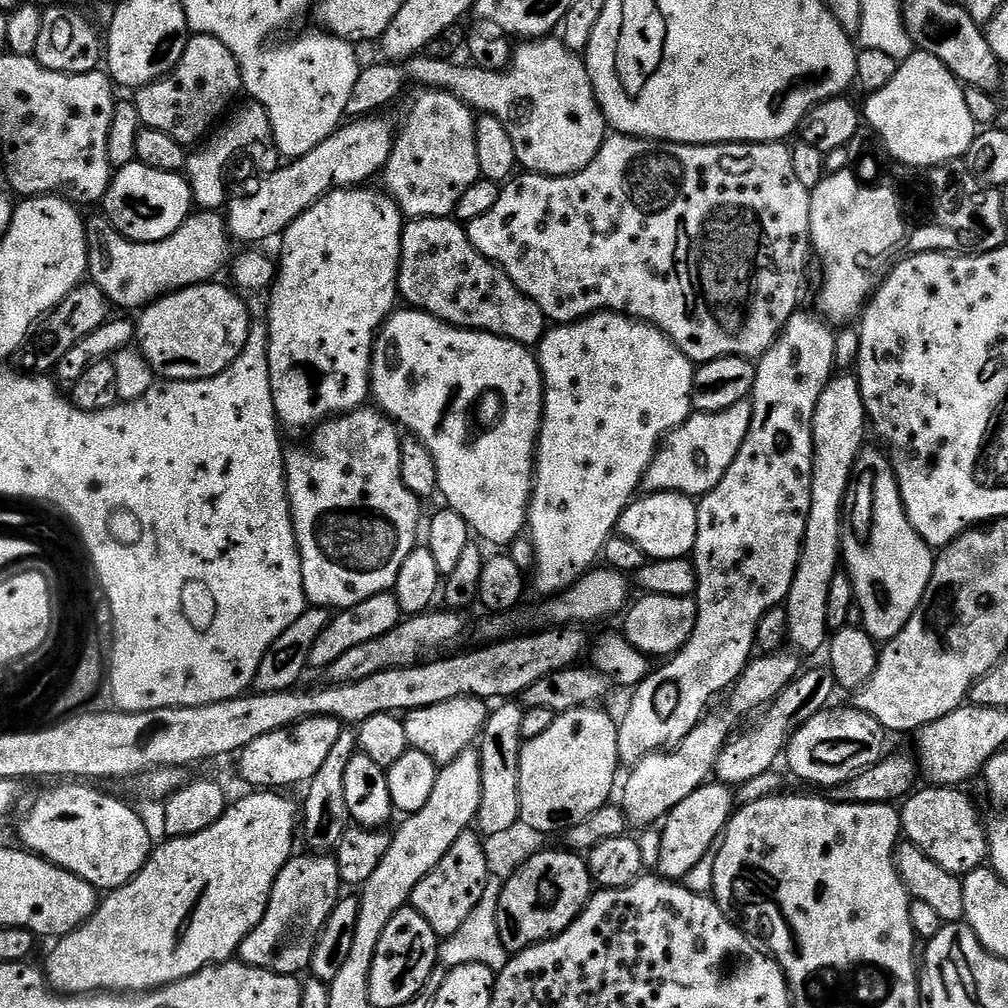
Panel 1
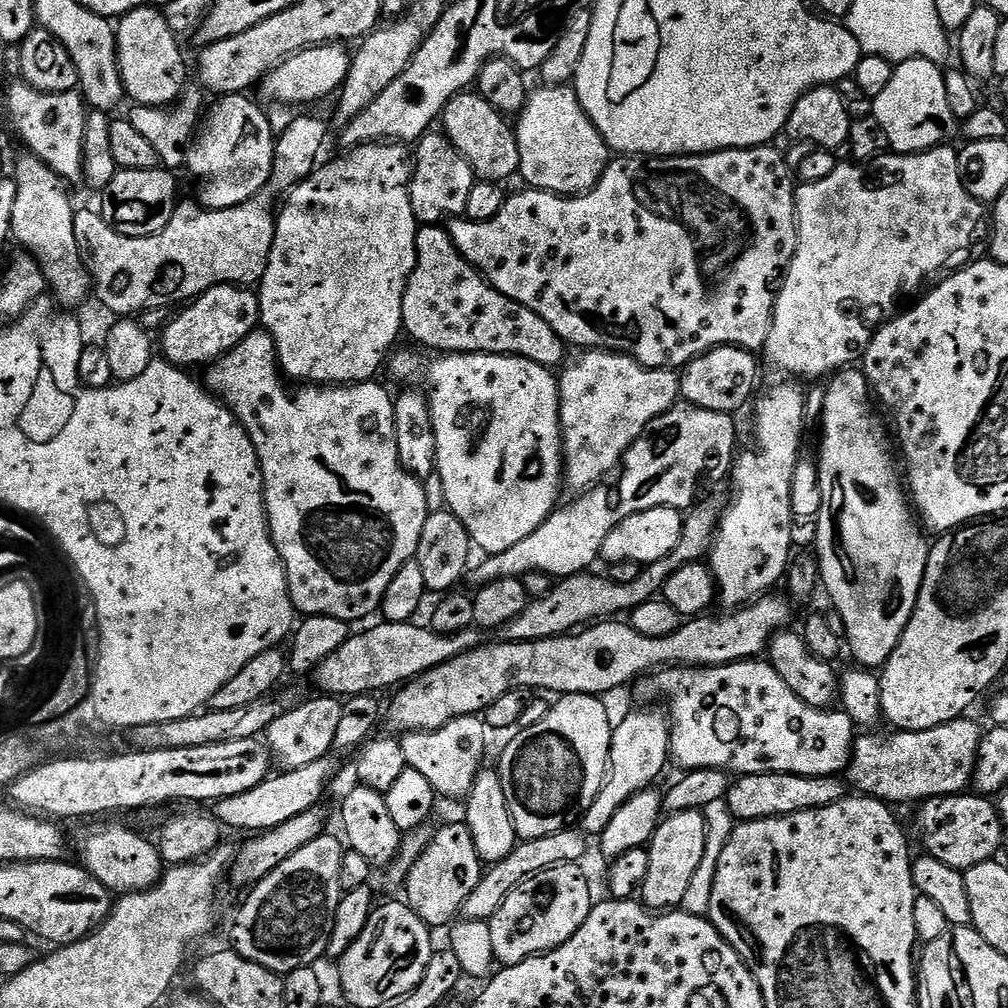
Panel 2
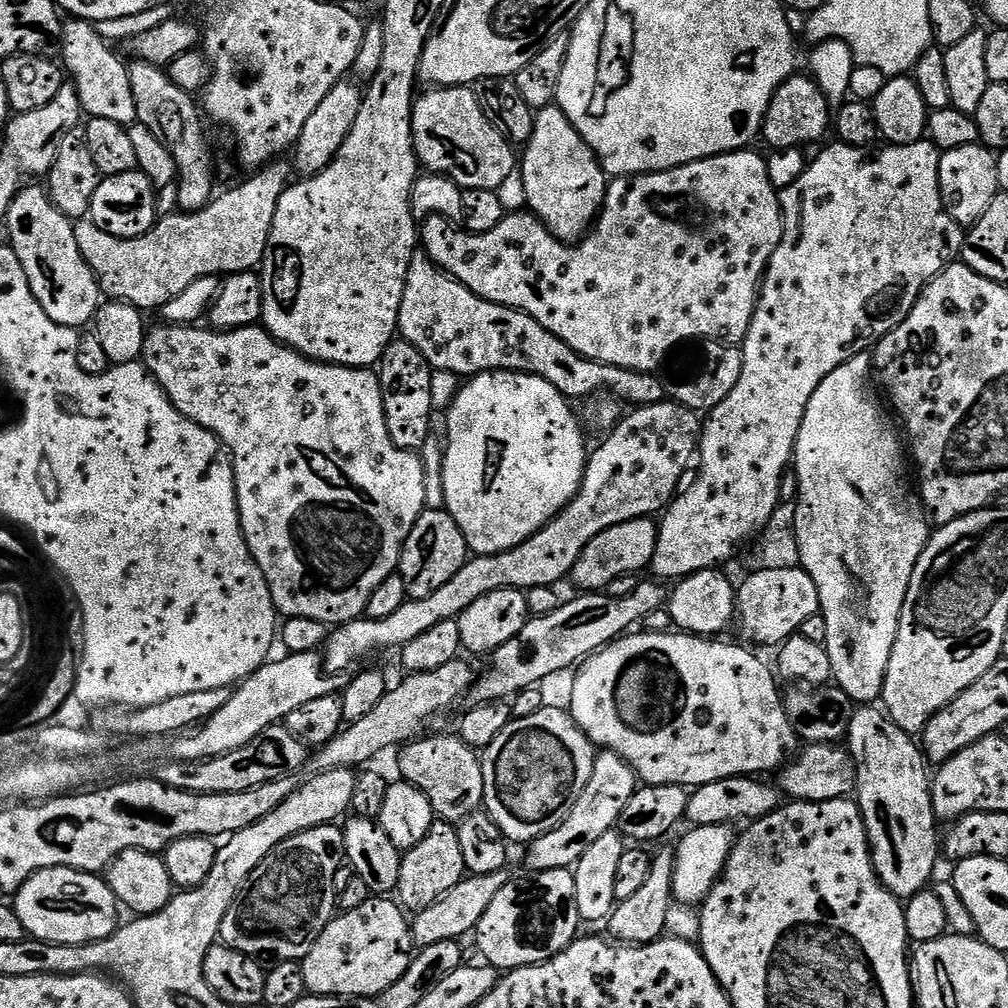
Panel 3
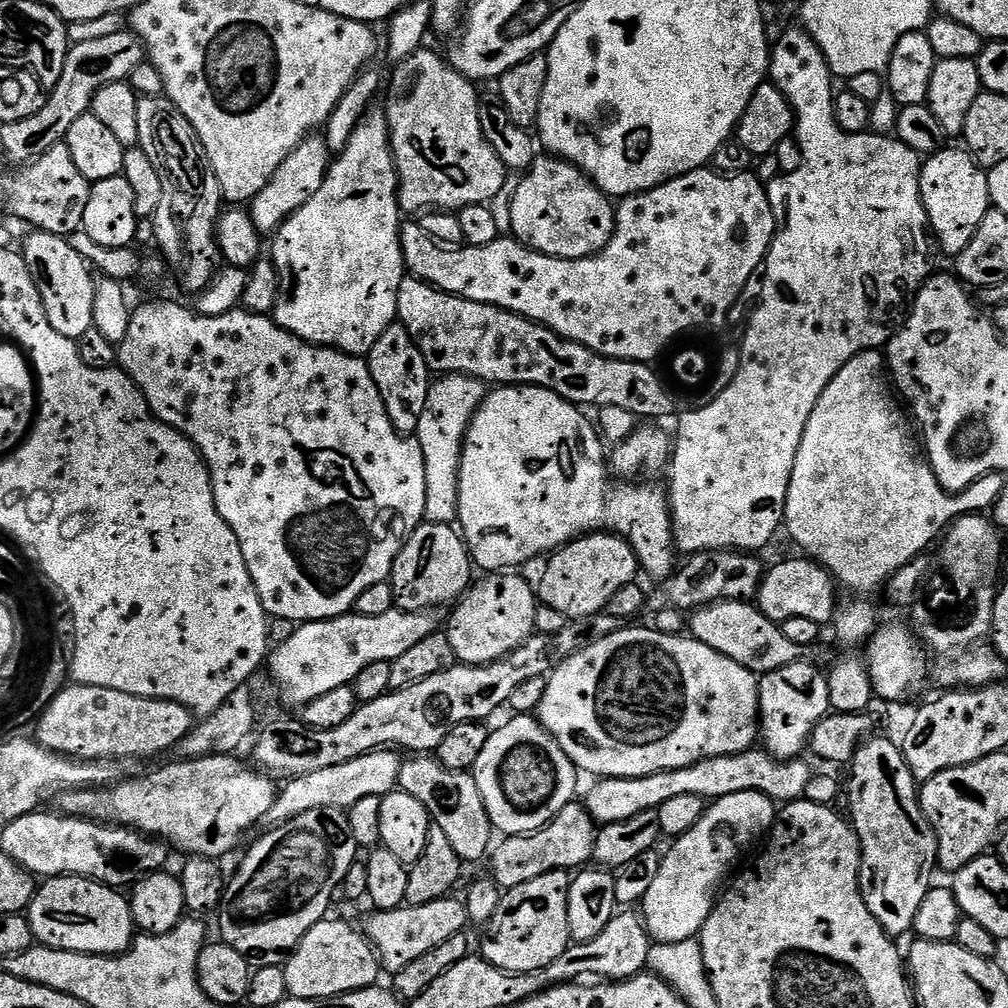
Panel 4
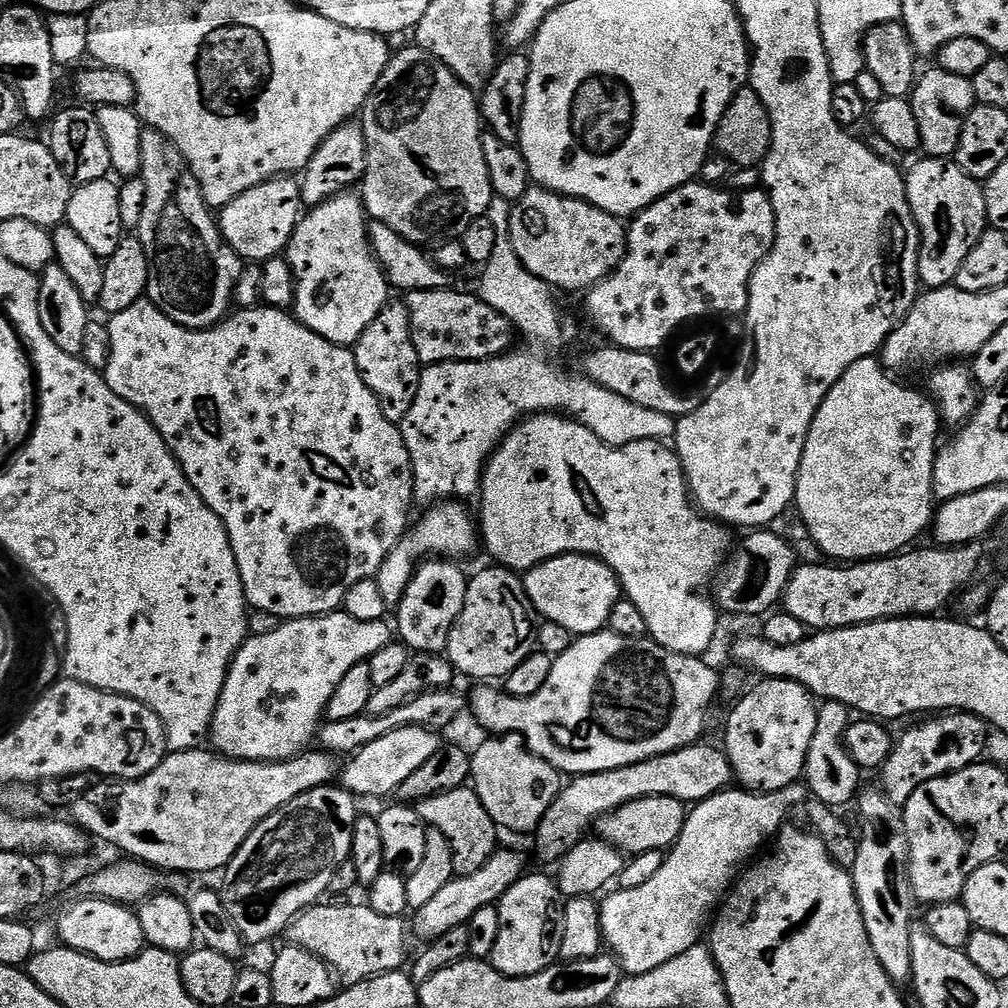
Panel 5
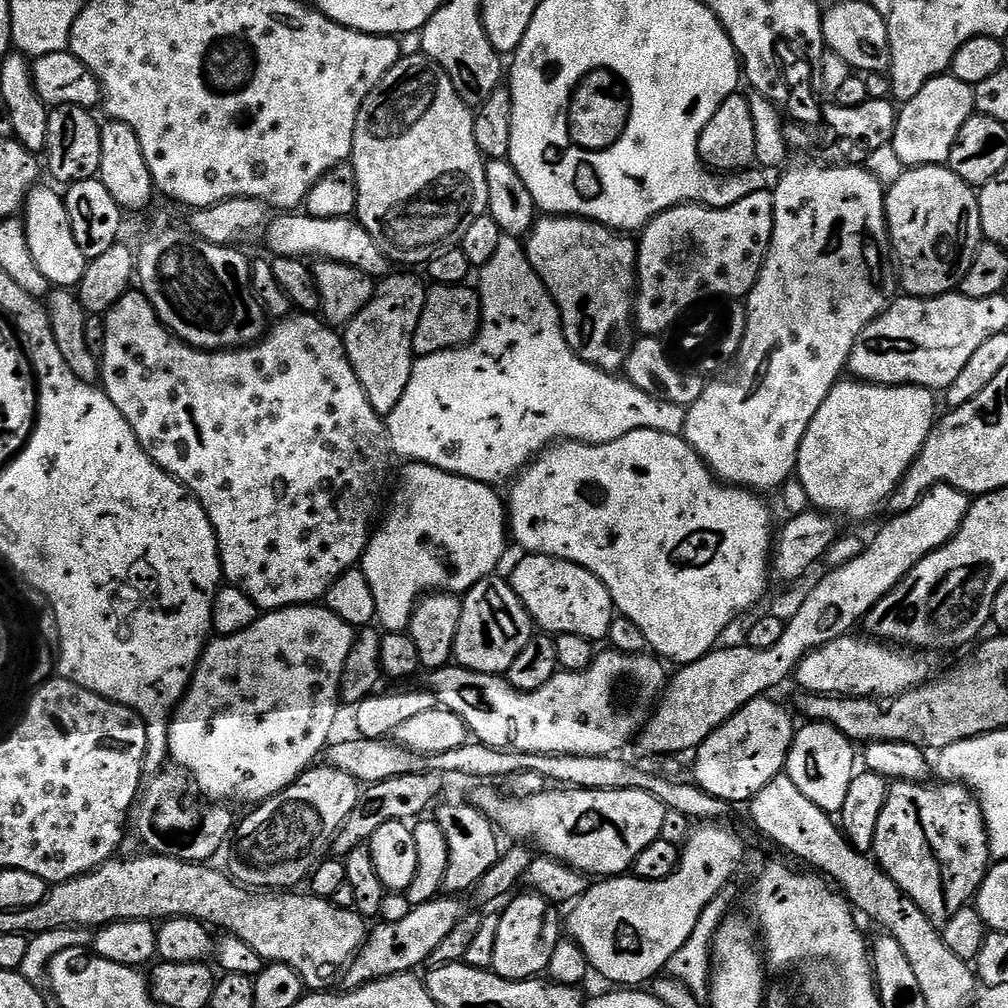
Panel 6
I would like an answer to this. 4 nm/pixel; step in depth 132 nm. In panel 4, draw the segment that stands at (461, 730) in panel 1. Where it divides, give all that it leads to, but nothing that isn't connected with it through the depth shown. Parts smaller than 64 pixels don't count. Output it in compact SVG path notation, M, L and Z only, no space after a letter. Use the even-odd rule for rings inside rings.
M424 754L410 759L414 760L405 759L400 765L399 791L410 794L418 798L418 802L422 802L431 823L440 828L442 834L446 834L446 838L450 838L450 846L454 846L454 854L458 854L460 861L480 860L484 855L485 859L493 847L494 829L471 771L450 770L442 766L439 760Z

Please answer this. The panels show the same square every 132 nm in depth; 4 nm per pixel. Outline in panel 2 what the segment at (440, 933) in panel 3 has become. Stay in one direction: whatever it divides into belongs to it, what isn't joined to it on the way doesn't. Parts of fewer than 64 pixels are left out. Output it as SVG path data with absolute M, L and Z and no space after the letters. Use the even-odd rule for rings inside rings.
M572 831L555 832L546 834L542 838L520 840L516 843L510 850L510 854L506 855L504 860L491 865L481 875L478 886L474 886L474 890L470 890L470 896L466 898L462 907L463 919L489 921L498 910L498 906L502 906L506 894L510 894L510 890L517 888L527 876L533 876L559 864L575 864L583 861L583 856L588 852L589 837L583 831Z

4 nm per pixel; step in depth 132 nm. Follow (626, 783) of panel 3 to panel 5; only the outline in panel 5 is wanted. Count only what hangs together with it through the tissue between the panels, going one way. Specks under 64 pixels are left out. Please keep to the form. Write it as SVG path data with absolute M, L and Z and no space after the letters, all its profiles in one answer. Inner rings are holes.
M497 850L486 862L486 866L482 866L482 870L474 870L474 874L469 876L456 876L433 900L426 902L426 906L415 909L415 935L417 932L424 942L431 942L450 930L465 927L478 910L482 910L483 907L493 907L502 899L506 890L510 890L510 886L514 886L514 882L518 882L525 872L522 853Z

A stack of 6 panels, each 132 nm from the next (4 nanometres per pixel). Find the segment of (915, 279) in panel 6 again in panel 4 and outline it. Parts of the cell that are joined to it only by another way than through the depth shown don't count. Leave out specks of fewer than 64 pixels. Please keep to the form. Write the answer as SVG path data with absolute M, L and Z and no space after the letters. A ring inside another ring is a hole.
M946 146L941 152L927 157L920 166L920 193L926 206L928 223L934 233L935 243L949 258L960 255L970 238L982 226L990 207L988 174L963 147Z

